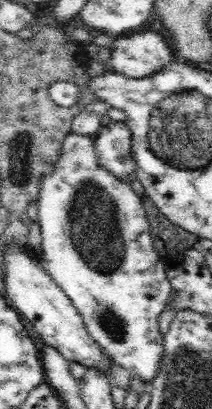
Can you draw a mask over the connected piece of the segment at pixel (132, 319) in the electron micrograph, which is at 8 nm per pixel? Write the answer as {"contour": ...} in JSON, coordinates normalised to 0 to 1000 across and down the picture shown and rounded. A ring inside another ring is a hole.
{"contour":[[[321,323],[311,337],[292,342],[292,362],[283,362],[283,386],[264,391],[245,421],[226,421],[198,440],[189,440],[189,474],[170,489],[179,511],[179,548],[193,557],[193,599],[198,633],[179,643],[208,653],[208,665],[226,667],[264,697],[311,716],[321,731],[344,741],[344,748],[387,773],[410,814],[425,824],[453,831],[491,868],[538,878],[538,883],[594,902],[632,922],[675,929],[708,946],[726,924],[745,917],[745,905],[759,895],[759,883],[774,868],[774,826],[755,817],[745,780],[797,743],[797,726],[811,716],[811,697],[802,682],[783,675],[788,633],[726,606],[717,570],[698,531],[675,506],[670,487],[623,462],[613,447],[566,440],[542,425],[528,425],[509,413],[481,411],[462,401],[462,384],[448,369],[448,335],[406,333],[401,328],[349,328]]]}

